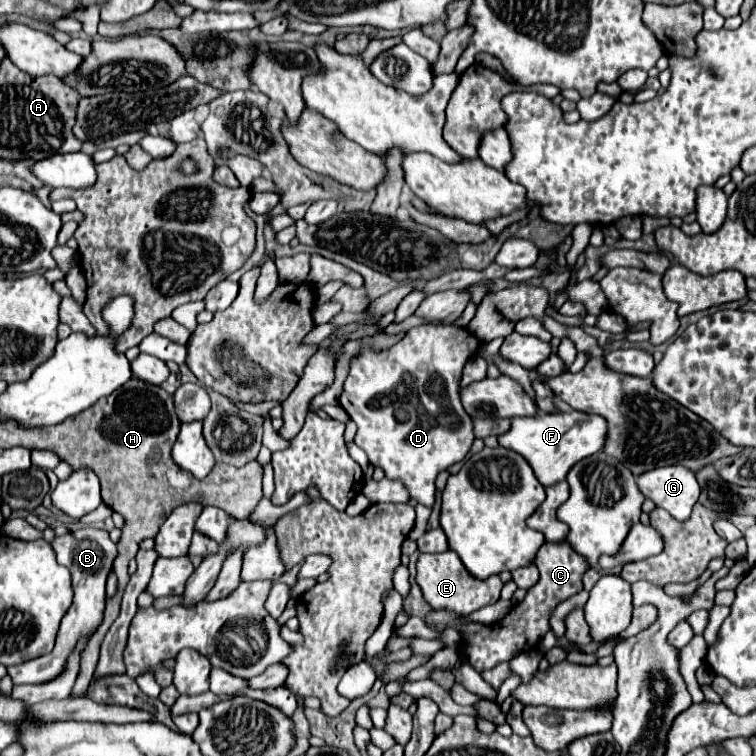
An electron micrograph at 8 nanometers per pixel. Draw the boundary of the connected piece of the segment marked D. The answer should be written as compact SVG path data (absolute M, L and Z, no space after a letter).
M422 325L410 329L396 345L376 351L362 347L350 359L350 373L344 381L340 405L350 419L358 425L354 443L368 455L372 465L380 465L390 479L402 479L410 491L410 497L418 503L434 505L434 479L440 471L462 461L472 447L472 419L468 413L454 413L454 405L460 405L460 379L462 367L470 359L470 349L478 347L478 339L468 331L452 325Z

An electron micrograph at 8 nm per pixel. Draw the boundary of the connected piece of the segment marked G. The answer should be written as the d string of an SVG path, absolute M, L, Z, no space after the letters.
M668 465L646 471L636 477L636 483L644 497L652 499L656 507L670 511L670 515L674 515L678 521L690 517L692 507L700 497L696 475L682 465Z

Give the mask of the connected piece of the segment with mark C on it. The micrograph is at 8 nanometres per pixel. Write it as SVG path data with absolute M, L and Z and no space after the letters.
M566 541L560 543L544 543L534 559L536 567L540 569L540 581L528 589L528 595L522 603L514 605L512 611L498 623L494 625L458 625L458 631L464 631L468 637L464 639L464 655L470 661L470 665L476 671L484 671L484 669L492 669L502 661L510 661L512 655L516 651L530 651L536 649L540 639L544 637L544 633L550 629L550 613L554 611L554 607L580 593L582 591L582 575L588 571L586 561L582 561L582 557L572 551L572 547Z

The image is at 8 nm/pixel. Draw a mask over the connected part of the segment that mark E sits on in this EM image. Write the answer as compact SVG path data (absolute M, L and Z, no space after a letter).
M446 551L442 555L422 553L418 559L416 581L424 593L424 599L428 601L428 605L432 609L444 609L444 611L452 611L456 615L470 615L490 603L496 603L500 599L500 591L502 591L502 581L498 575L494 575L486 581L474 579L466 571L466 567L462 567L462 561L458 559L458 555L454 551Z

